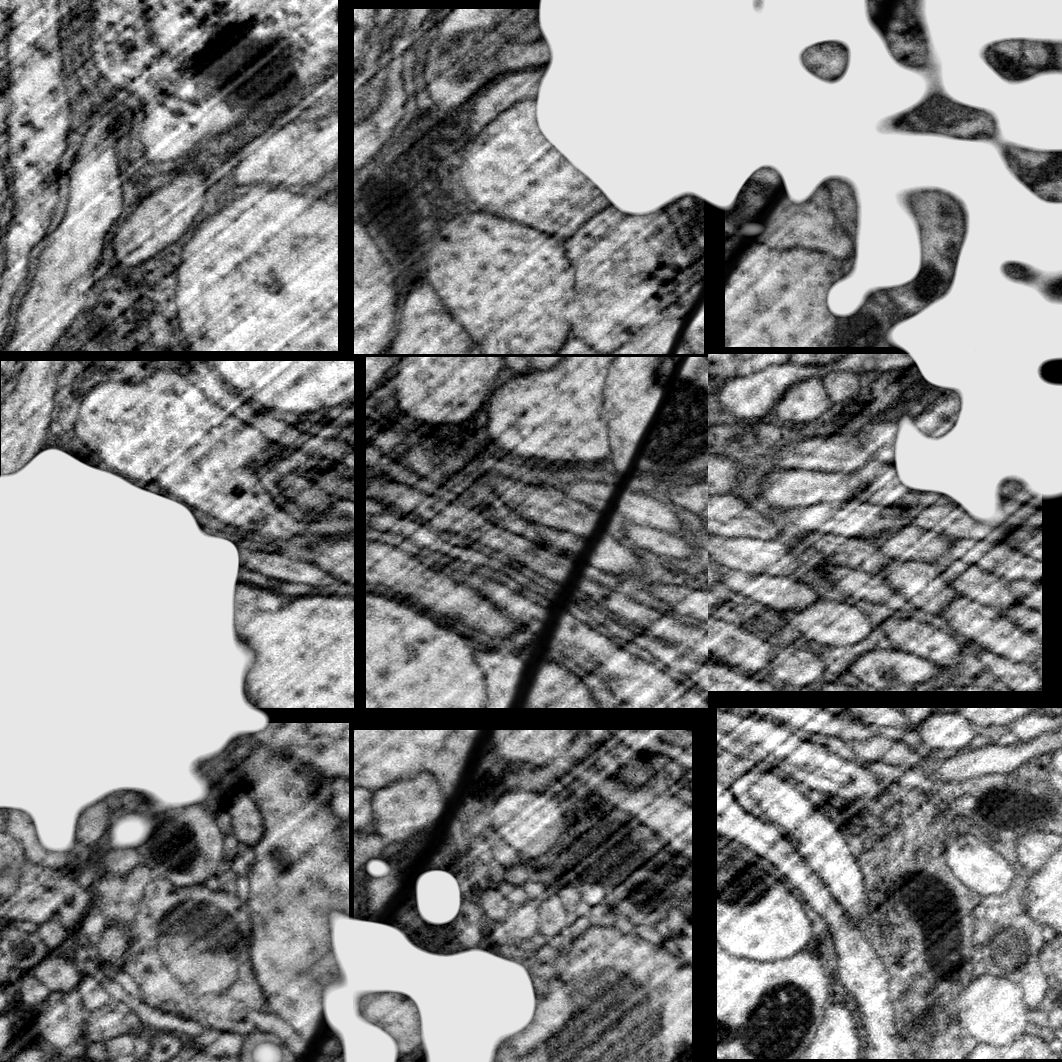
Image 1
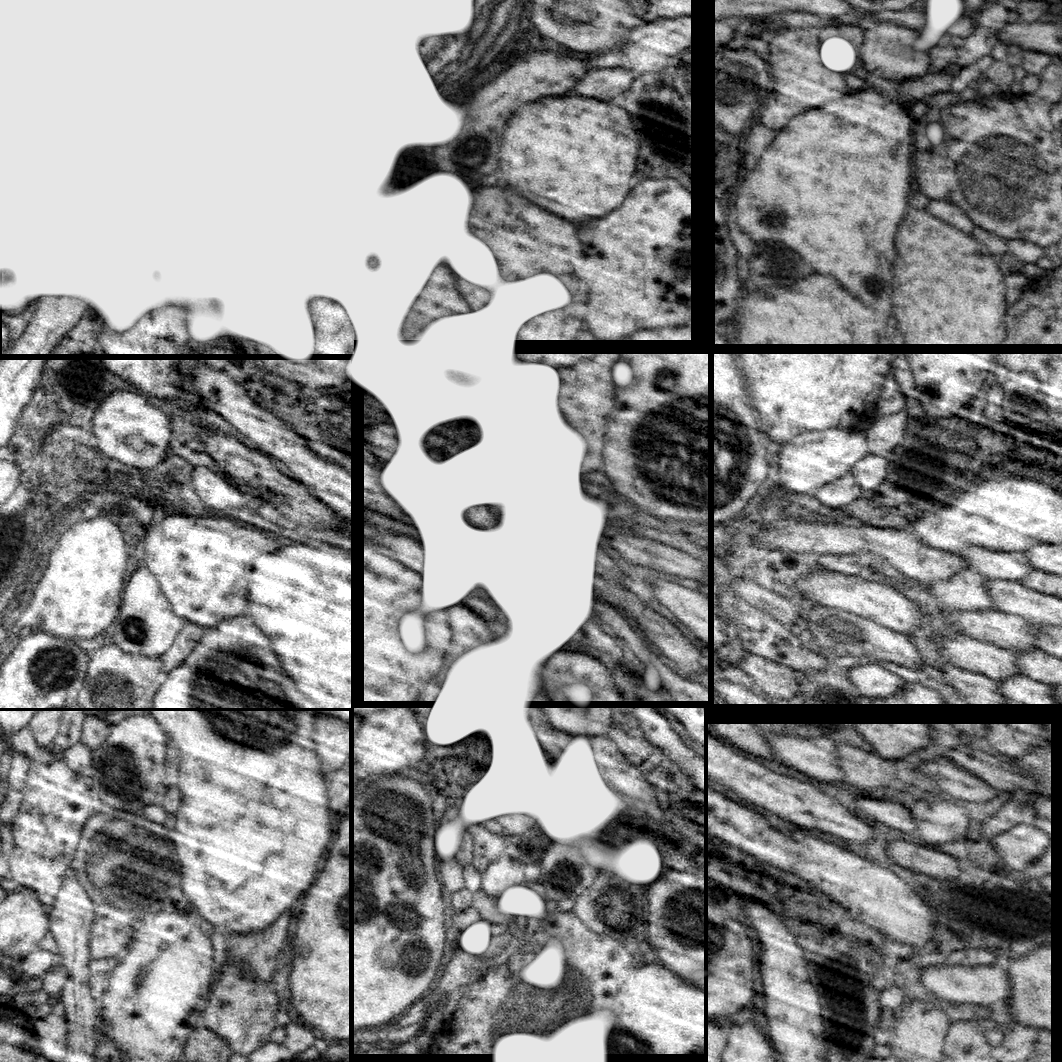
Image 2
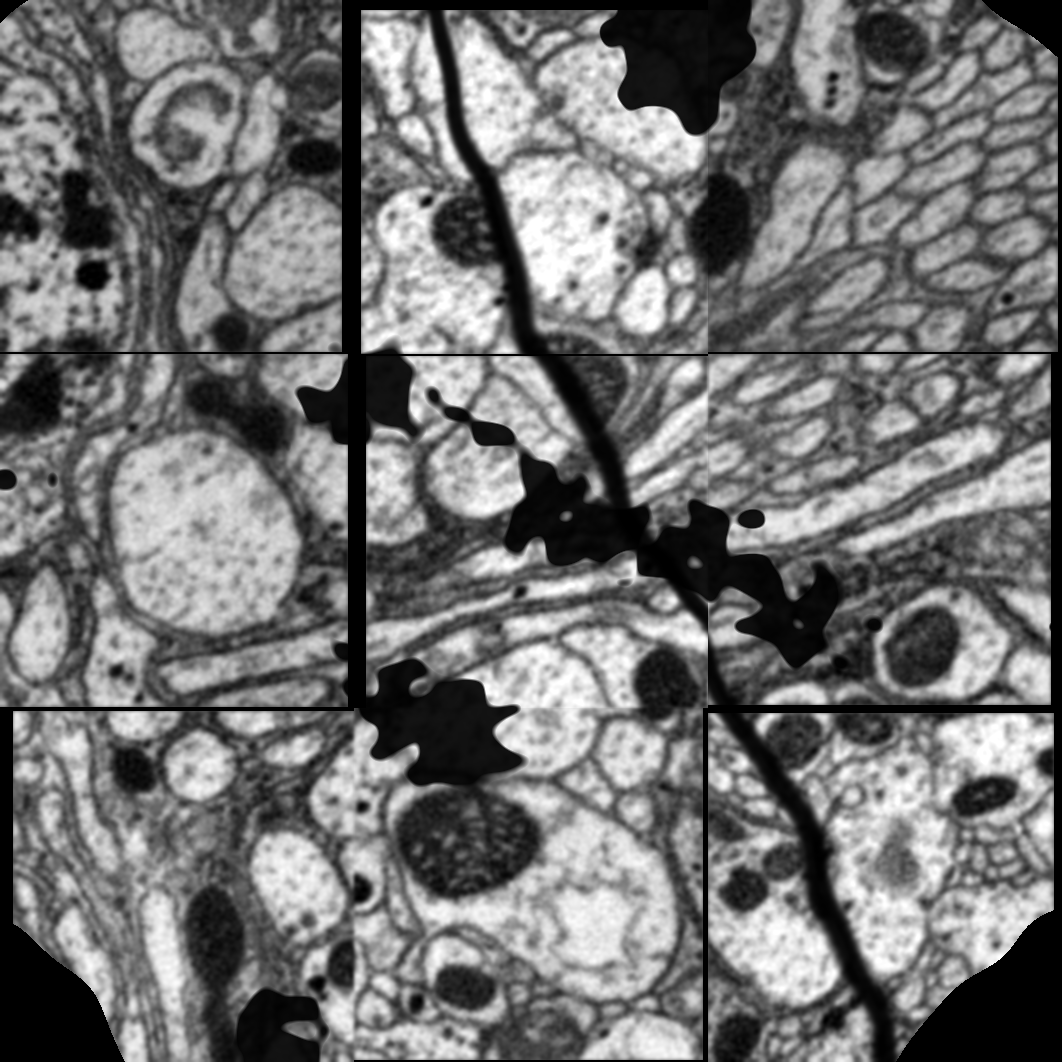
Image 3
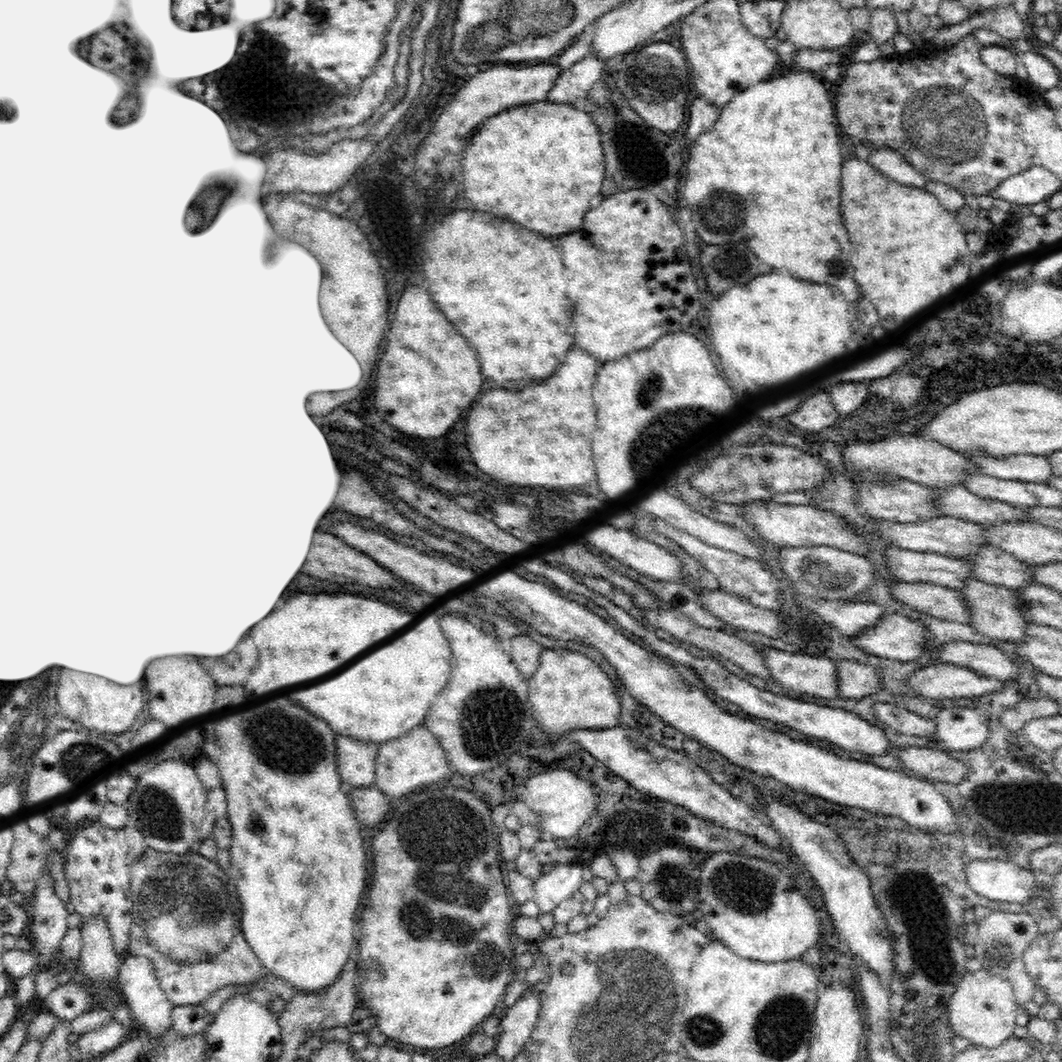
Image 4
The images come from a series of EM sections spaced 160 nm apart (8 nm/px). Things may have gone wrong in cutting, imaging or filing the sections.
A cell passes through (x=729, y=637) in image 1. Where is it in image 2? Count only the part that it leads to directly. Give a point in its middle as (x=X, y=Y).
(x=815, y=759)

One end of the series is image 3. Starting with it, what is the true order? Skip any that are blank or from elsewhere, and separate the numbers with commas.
3, 2, 4, 1

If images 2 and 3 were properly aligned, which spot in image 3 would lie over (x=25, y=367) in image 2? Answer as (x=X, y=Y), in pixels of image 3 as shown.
(x=96, y=809)

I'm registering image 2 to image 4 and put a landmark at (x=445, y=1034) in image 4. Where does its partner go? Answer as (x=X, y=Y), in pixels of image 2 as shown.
(x=362, y=1009)

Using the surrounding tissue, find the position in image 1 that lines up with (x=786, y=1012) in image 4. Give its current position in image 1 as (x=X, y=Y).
(x=791, y=1010)

